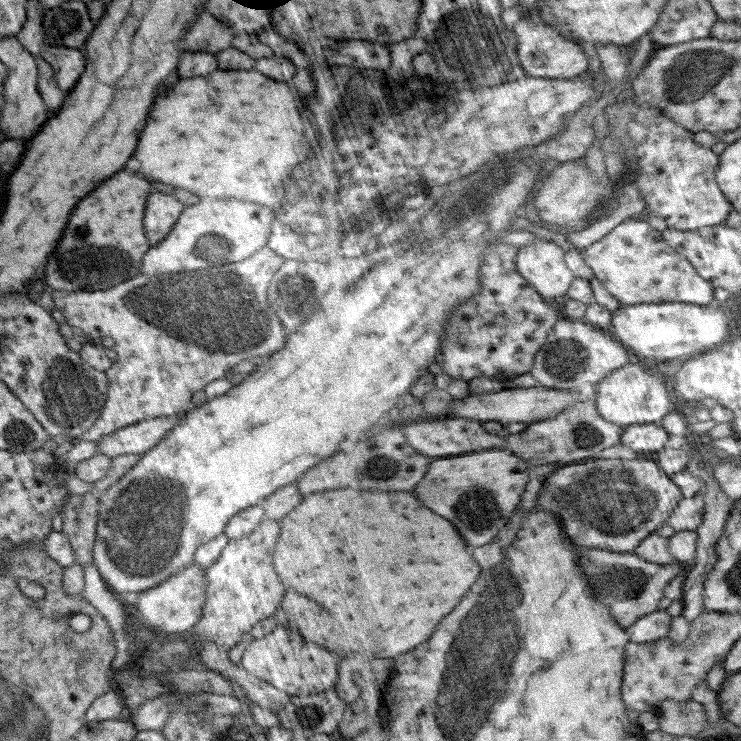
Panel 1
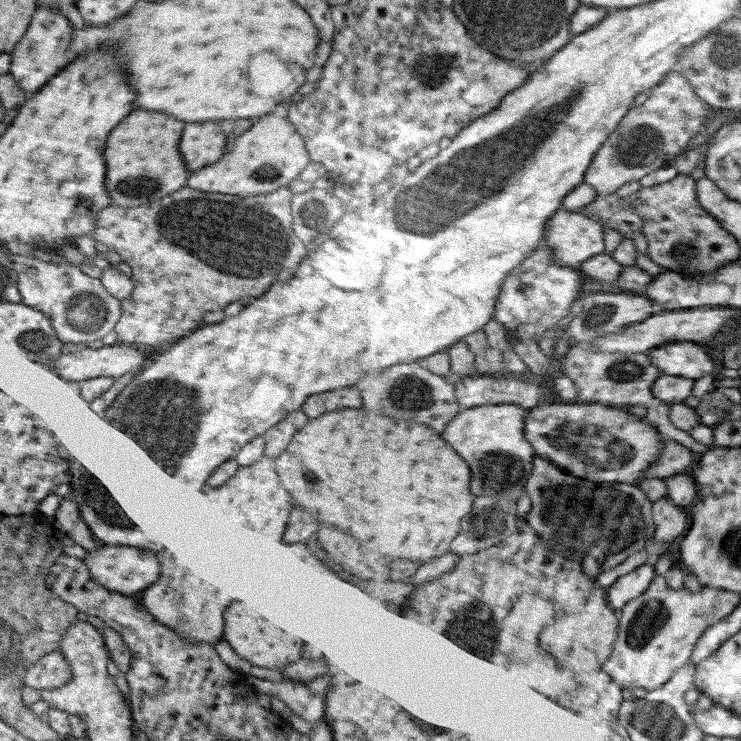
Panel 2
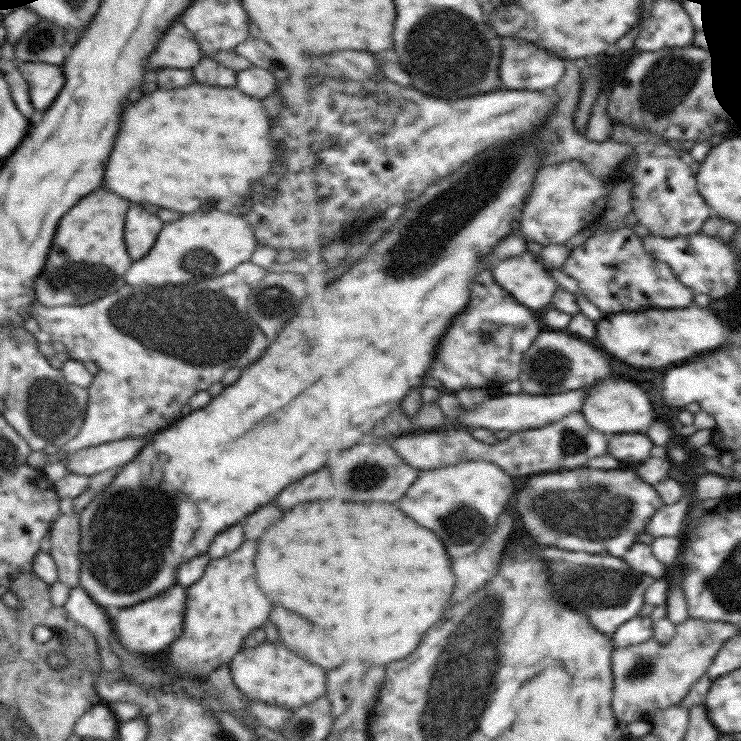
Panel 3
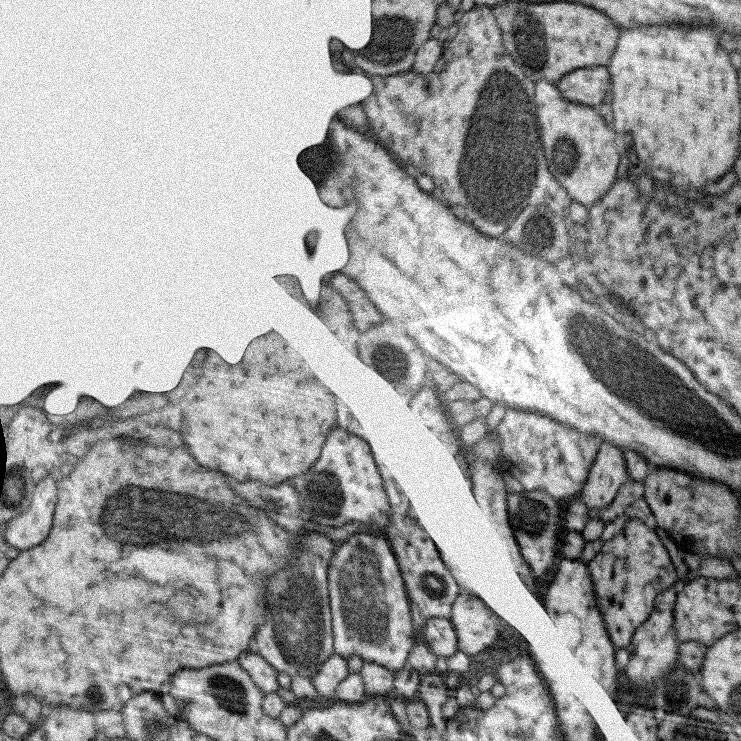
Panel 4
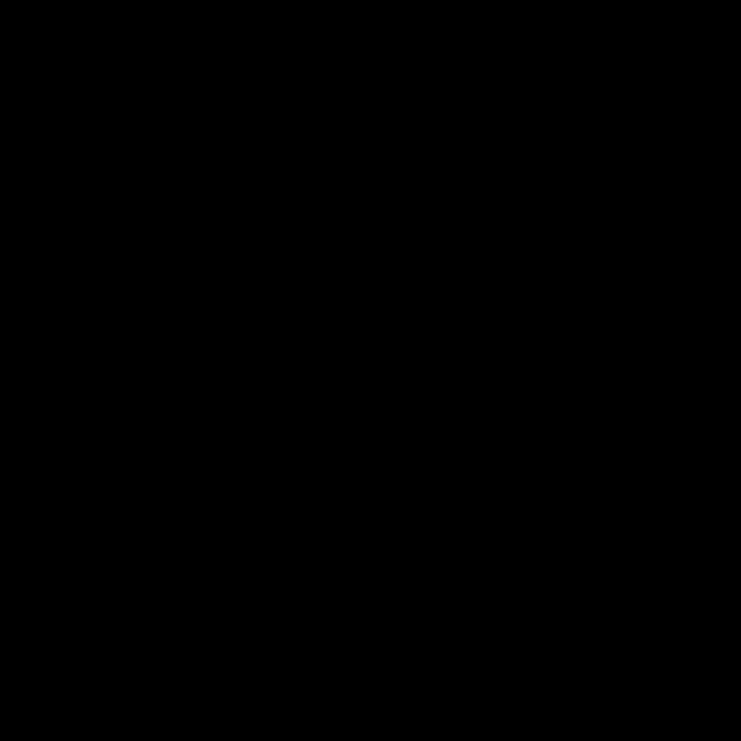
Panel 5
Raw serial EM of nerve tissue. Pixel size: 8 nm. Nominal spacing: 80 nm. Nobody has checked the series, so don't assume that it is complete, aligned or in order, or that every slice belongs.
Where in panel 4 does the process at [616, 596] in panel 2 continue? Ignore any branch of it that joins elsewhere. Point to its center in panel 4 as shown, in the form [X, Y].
[264, 677]

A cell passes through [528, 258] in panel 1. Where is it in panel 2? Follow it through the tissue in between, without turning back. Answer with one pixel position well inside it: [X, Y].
[578, 239]

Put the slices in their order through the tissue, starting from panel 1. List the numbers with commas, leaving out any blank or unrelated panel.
1, 3, 4, 2

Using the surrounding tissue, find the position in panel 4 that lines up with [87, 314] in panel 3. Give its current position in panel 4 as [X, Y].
[494, 49]

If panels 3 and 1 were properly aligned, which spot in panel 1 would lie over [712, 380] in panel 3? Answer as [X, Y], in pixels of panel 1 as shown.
[730, 375]

